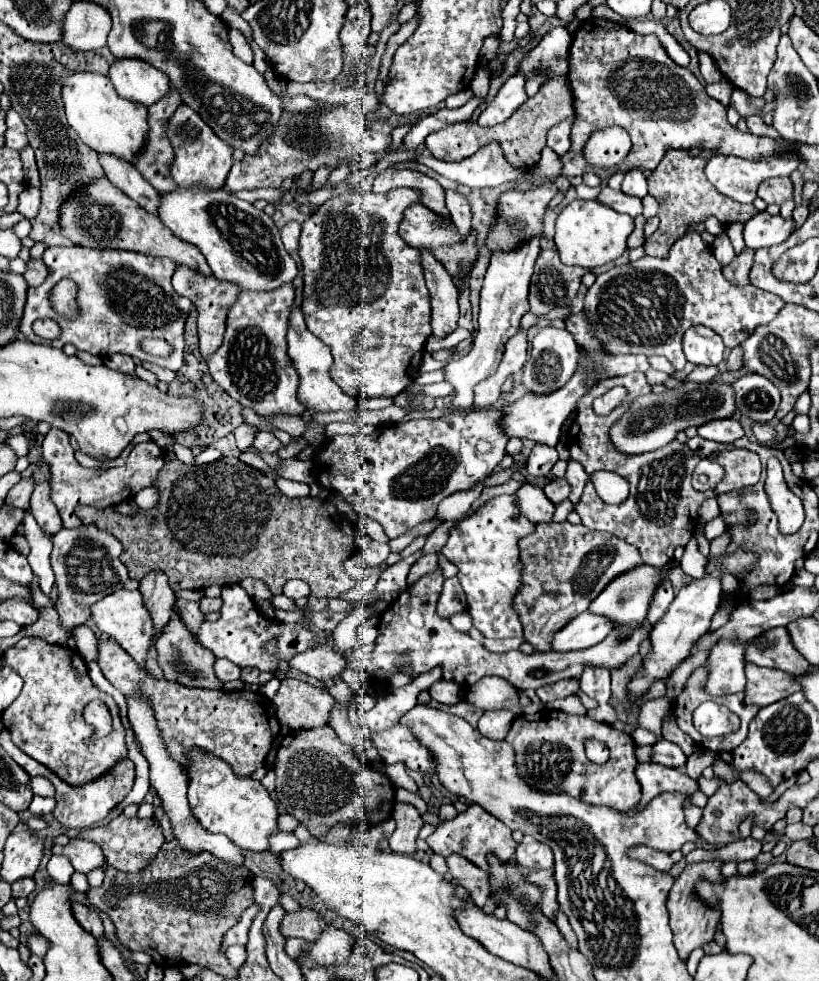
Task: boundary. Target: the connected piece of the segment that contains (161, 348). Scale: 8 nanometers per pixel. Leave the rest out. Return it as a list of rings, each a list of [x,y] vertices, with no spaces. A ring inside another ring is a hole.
[[[149,338],[149,340],[143,340],[143,348],[151,354],[157,354],[157,356],[167,356],[169,354],[169,344],[165,340],[159,340],[159,338]]]

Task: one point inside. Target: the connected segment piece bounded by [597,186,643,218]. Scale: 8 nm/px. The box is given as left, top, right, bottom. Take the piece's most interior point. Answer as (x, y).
(620, 202)

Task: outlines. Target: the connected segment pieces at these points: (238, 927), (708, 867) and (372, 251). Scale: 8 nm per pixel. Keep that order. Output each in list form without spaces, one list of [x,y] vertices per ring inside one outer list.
[[[253,904],[253,906],[249,906],[249,908],[241,914],[239,922],[225,934],[225,938],[223,938],[223,950],[229,948],[231,944],[247,944],[247,932],[249,932],[251,920],[255,918],[257,912],[259,912],[259,908],[257,908],[257,904]]]
[[[713,858],[713,860],[687,864],[687,868],[681,872],[681,876],[675,880],[673,888],[669,890],[669,898],[667,898],[669,924],[673,930],[673,944],[681,956],[681,960],[687,960],[687,956],[695,948],[701,948],[703,944],[707,944],[715,938],[717,924],[719,924],[719,908],[707,906],[705,902],[699,902],[699,898],[695,898],[695,882],[699,882],[699,878],[709,878],[709,882],[723,882],[723,878],[725,878],[721,874],[723,862],[725,860],[721,860],[721,858]]]
[[[397,188],[389,194],[375,192],[345,192],[317,208],[301,226],[299,256],[303,262],[303,316],[311,334],[331,348],[335,358],[331,378],[351,398],[363,400],[367,396],[395,398],[407,390],[419,376],[421,356],[427,338],[431,336],[431,304],[425,286],[421,254],[407,246],[397,234],[403,210],[419,204],[419,192]]]

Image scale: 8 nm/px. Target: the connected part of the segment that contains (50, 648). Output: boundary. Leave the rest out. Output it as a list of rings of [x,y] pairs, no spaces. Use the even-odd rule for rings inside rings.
[[[21,638],[5,652],[5,662],[21,674],[25,686],[21,696],[3,712],[3,724],[9,730],[13,744],[27,756],[73,786],[83,786],[91,778],[99,778],[99,774],[111,770],[115,762],[127,758],[125,728],[119,718],[119,708],[109,694],[95,688],[77,650],[47,644],[41,638]],[[93,698],[103,700],[113,716],[113,730],[99,740],[91,740],[95,730],[83,720],[83,708]]]

